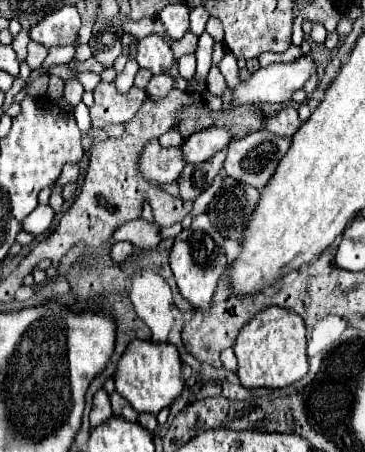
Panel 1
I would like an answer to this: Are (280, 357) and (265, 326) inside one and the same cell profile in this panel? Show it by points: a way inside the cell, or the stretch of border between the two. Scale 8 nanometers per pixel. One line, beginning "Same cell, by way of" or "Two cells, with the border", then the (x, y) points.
Same cell, by way of (271, 332)

